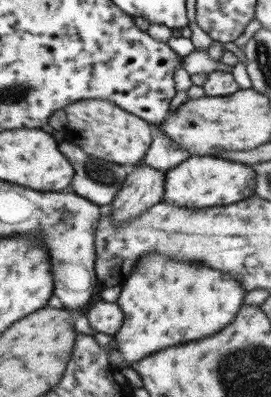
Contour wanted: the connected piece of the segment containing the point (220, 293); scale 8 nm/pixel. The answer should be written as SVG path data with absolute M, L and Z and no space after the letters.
M150 253L150 257L144 257L142 263L134 267L134 273L130 273L130 277L121 284L120 295L115 301L124 313L124 323L114 336L122 353L122 359L130 365L166 347L207 339L228 326L228 323L232 323L238 310L243 306L247 292L230 275L222 275L222 277L220 275L222 275L220 271L196 263L182 263L178 259L166 259L160 253Z

